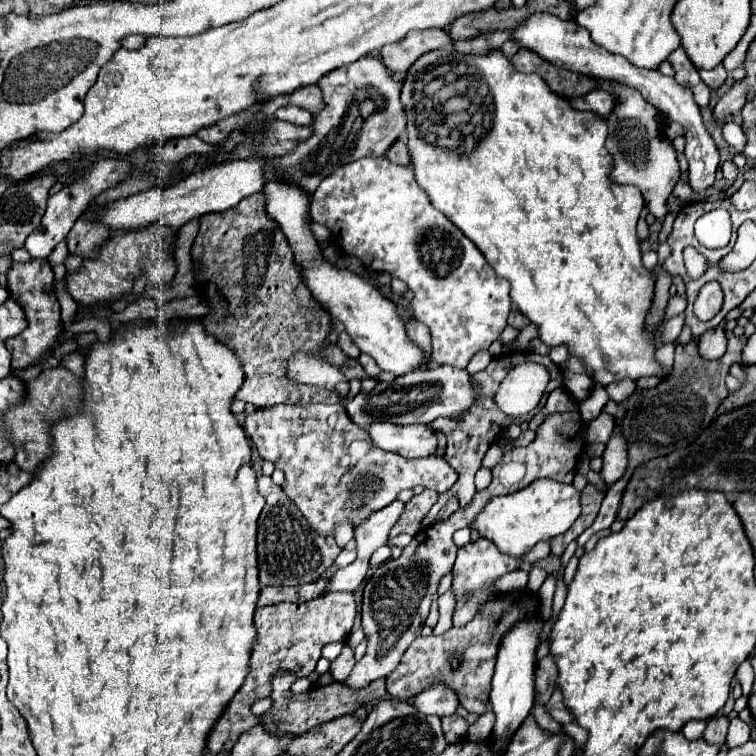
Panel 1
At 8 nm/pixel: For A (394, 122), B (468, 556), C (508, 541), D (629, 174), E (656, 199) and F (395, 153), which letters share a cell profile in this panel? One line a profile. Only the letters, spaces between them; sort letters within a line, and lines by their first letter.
A
B
C
D E
F

